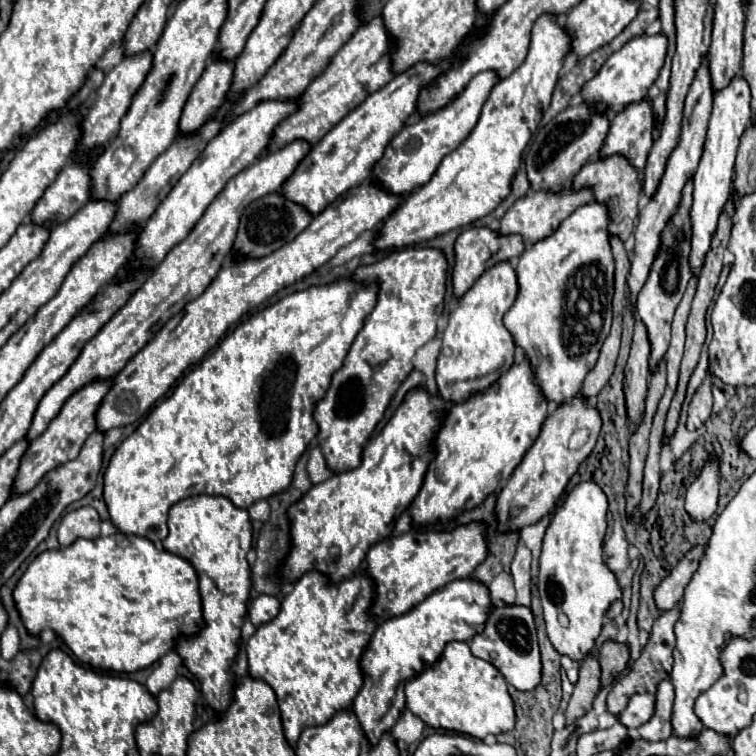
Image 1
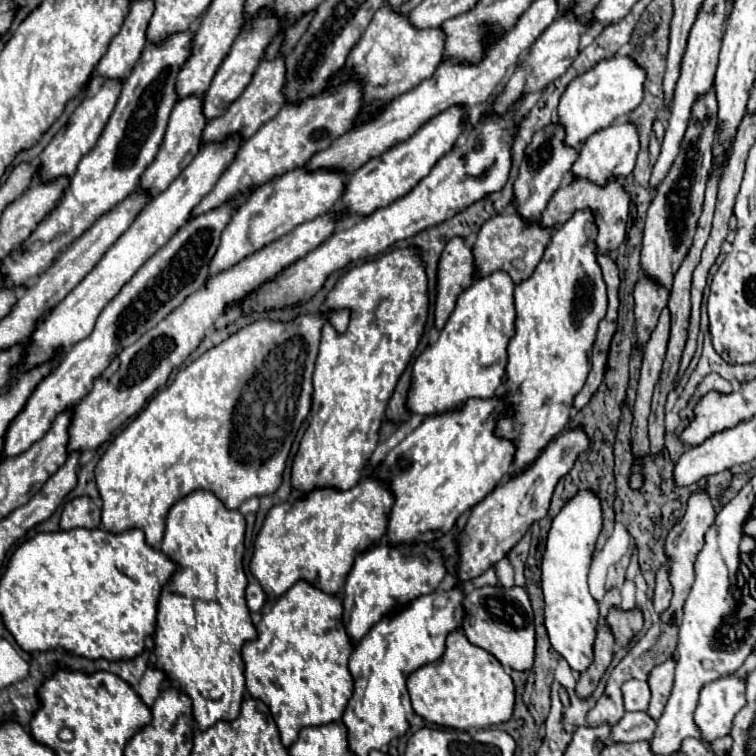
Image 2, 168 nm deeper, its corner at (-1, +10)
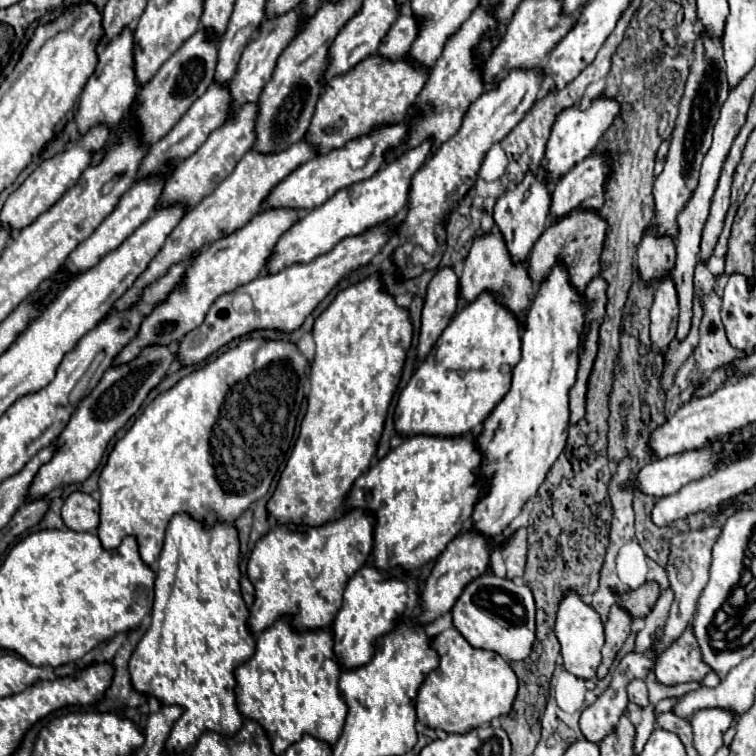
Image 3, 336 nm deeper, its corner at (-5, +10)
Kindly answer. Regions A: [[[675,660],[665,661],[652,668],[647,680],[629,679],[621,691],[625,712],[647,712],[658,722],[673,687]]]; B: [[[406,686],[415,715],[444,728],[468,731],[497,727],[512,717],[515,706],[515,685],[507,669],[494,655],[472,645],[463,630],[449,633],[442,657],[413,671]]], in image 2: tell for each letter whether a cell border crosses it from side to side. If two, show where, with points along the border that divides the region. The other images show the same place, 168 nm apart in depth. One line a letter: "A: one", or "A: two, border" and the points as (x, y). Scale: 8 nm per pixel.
A: two, border (647, 680), (650, 692), (647, 711)
B: one

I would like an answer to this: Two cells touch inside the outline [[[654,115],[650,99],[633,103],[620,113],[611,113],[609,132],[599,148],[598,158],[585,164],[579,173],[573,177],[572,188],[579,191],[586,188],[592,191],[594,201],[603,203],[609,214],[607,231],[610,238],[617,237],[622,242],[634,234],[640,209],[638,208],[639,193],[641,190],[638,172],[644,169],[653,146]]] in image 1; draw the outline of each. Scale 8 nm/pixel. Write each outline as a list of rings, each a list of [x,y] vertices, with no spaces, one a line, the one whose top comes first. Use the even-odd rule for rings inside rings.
[[[650,99],[633,103],[620,113],[611,113],[609,132],[599,148],[597,159],[621,155],[634,169],[641,171],[653,146],[653,129],[654,115]]]
[[[613,155],[606,159],[594,159],[585,164],[579,173],[573,177],[572,188],[579,191],[580,188],[586,188],[592,191],[594,201],[603,203],[607,207],[609,214],[609,225],[607,231],[610,238],[617,237],[622,242],[634,234],[640,209],[638,208],[639,193],[641,190],[637,169],[629,164],[629,161],[621,155]]]

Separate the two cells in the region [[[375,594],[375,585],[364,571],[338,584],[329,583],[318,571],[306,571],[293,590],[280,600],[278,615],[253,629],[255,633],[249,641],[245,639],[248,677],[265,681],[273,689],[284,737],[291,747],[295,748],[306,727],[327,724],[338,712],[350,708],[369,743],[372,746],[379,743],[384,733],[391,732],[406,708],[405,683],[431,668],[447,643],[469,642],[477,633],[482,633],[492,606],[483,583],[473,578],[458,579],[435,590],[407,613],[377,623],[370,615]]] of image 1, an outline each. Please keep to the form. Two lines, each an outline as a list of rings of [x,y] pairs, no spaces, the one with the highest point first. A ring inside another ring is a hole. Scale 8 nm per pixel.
[[[306,571],[297,580],[293,590],[280,600],[277,616],[268,623],[253,629],[246,645],[248,677],[265,681],[271,686],[283,725],[283,733],[289,745],[296,743],[306,727],[318,727],[329,722],[338,712],[350,709],[355,696],[363,687],[363,673],[359,661],[377,627],[376,619],[370,615],[374,604],[375,585],[364,571],[341,583],[329,583],[329,579],[318,571]]]
[[[473,578],[458,579],[435,590],[407,613],[377,623],[359,661],[363,687],[350,707],[372,746],[379,743],[384,733],[391,732],[406,708],[405,683],[431,668],[447,643],[469,642],[482,633],[491,606],[489,591],[483,583]]]

